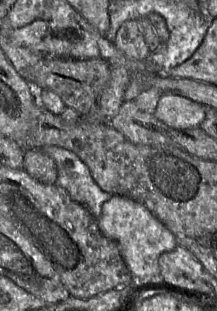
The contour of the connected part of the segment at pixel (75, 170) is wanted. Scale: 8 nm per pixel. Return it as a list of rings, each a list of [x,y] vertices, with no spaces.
[[[57,146],[38,149],[54,160],[57,169],[56,184],[65,189],[73,201],[86,205],[98,219],[103,205],[114,195],[97,185],[88,166],[75,153]]]

